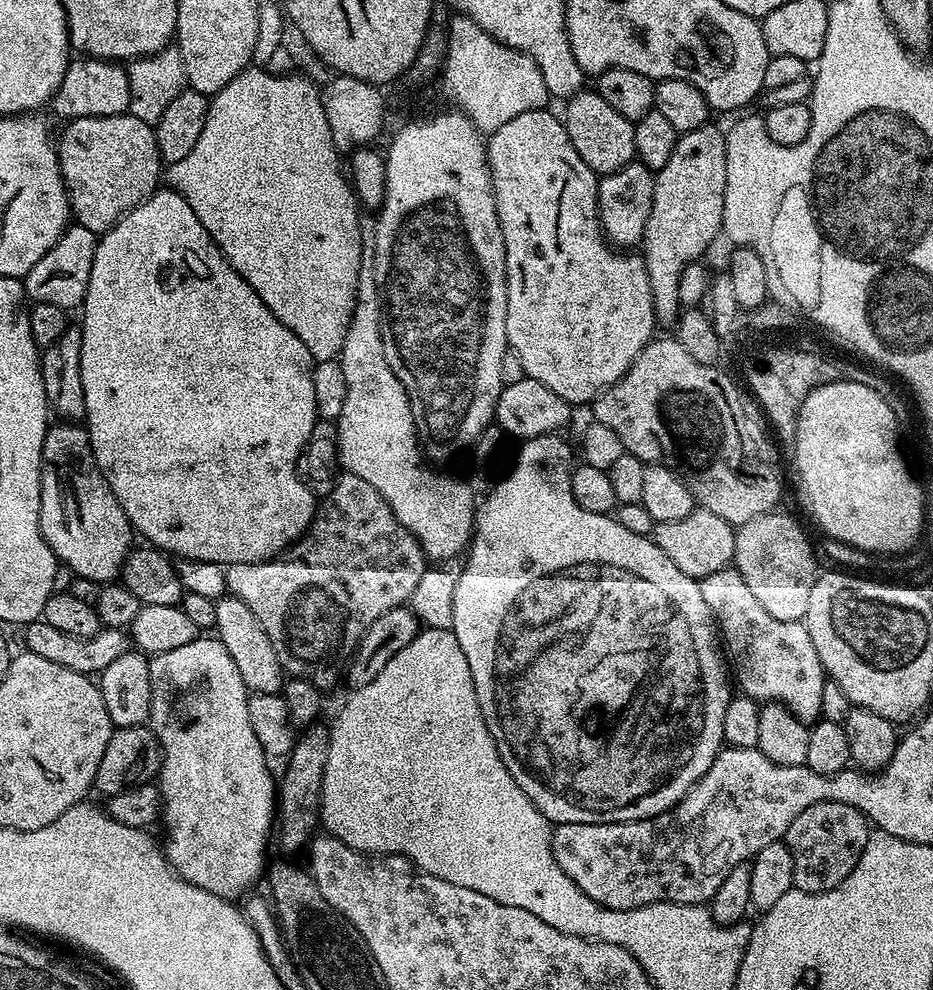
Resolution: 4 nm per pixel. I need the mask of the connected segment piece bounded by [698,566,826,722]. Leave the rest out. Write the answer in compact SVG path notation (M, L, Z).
M727 566L710 573L698 580L702 590L702 598L706 606L710 606L714 623L722 637L722 648L730 661L734 680L740 683L739 691L743 695L757 702L779 702L787 706L800 720L812 722L820 716L822 706L822 686L826 673L822 662L818 658L818 650L814 650L814 642L808 633L807 623L796 621L783 621L774 618L768 610L761 605L746 582L742 574L735 567Z

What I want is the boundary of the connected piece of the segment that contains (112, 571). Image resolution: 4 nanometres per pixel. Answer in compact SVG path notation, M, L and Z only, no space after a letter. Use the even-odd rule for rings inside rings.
M56 422L49 427L42 442L40 463L40 533L57 561L72 572L73 577L90 579L99 586L115 581L124 571L124 559L133 547L134 529L126 518L118 498L105 482L96 466L87 427L76 422Z

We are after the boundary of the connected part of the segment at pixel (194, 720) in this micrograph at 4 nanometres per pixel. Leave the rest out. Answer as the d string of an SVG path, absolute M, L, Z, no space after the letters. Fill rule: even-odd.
M197 638L194 642L186 642L186 646L178 646L174 650L166 650L162 654L152 656L149 659L152 701L150 702L148 724L160 744L161 757L158 787L162 805L162 825L164 824L162 847L165 856L168 857L168 863L186 882L206 890L218 898L236 902L249 891L247 888L259 876L261 879L265 875L266 863L264 864L264 855L268 852L268 835L271 832L273 835L274 821L278 816L278 784L274 776L272 780L272 772L268 769L270 758L262 750L262 746L254 734L254 729L250 727L250 710L248 709L250 693L247 686L242 682L242 674L238 674L238 666L234 666L234 658L230 658L230 654L226 654L226 646L222 646L222 642L218 638L211 639Z

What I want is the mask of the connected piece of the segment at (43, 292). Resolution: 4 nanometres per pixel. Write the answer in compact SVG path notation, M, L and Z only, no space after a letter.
M72 222L64 229L54 246L34 262L34 266L23 277L22 283L29 301L49 304L65 310L79 309L88 293L90 270L94 266L94 254L98 243L97 233L86 230L86 226Z

